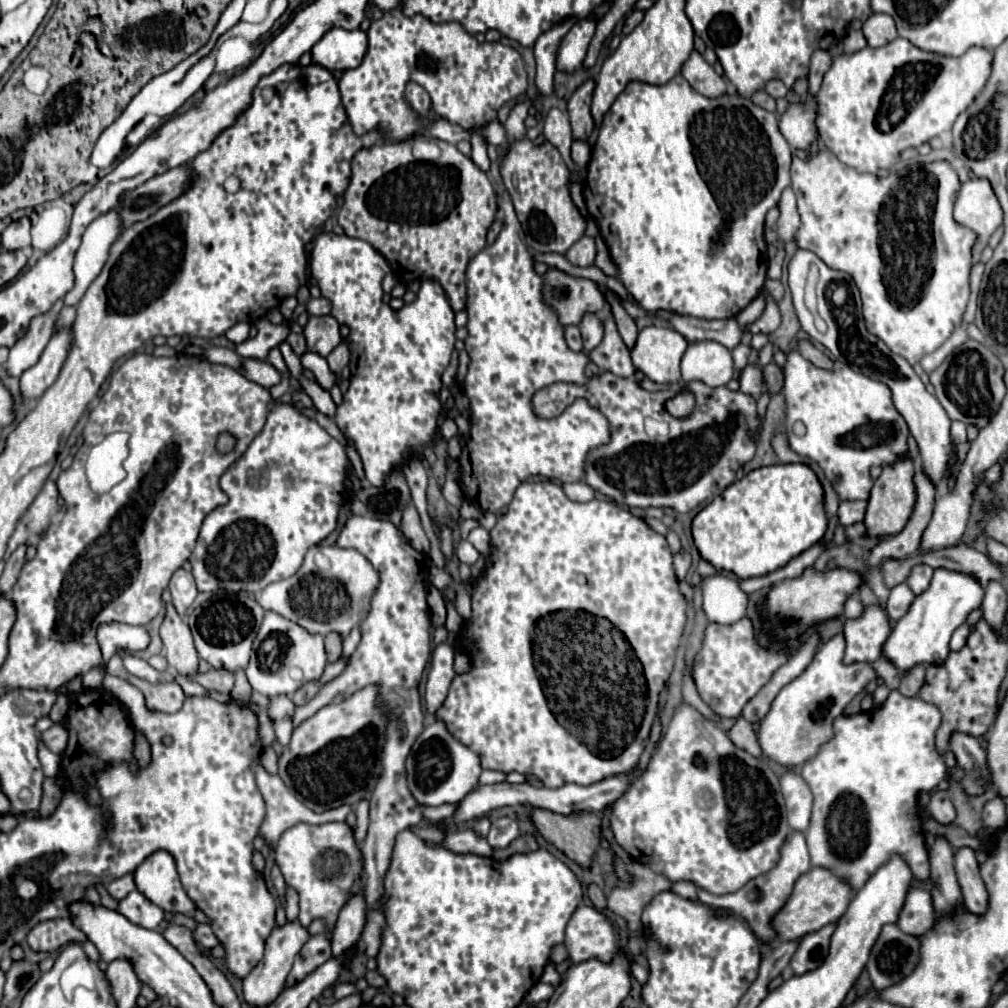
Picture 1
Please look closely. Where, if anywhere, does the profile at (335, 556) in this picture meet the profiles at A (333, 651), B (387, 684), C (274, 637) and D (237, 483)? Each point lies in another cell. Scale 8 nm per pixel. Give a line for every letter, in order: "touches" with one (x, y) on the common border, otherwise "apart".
A: touches (335, 633)
B: touches (374, 570)
C: touches (295, 623)
D: touches (294, 573)

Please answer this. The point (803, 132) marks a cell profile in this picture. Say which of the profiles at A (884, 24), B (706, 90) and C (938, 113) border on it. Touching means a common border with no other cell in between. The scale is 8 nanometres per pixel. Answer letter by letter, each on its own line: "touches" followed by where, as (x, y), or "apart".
A: apart
B: apart
C: touches (815, 117)

